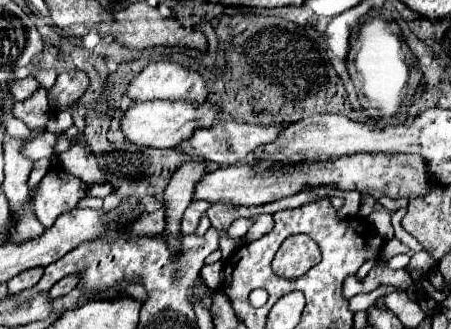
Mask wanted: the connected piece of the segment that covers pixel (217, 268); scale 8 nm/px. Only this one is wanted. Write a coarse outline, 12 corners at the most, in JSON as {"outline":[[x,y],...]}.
{"outline":[[224,263],[204,265],[200,277],[218,289],[224,280]]}

